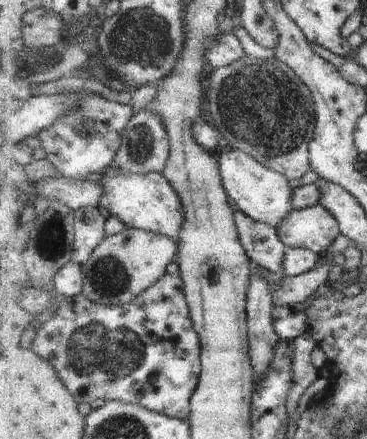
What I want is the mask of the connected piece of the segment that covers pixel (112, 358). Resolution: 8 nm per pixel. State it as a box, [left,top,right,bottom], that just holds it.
[32,274,202,423]

